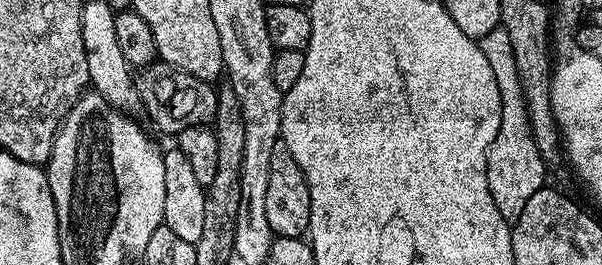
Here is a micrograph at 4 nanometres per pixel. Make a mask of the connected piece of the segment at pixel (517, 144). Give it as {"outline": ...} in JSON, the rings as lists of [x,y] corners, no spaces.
{"outline":[[[498,29],[479,40],[483,49],[483,57],[491,61],[491,69],[495,73],[495,81],[499,85],[499,97],[503,101],[503,117],[499,121],[499,133],[495,133],[495,141],[491,141],[491,149],[487,153],[487,185],[491,189],[491,197],[495,201],[495,209],[507,220],[515,220],[523,208],[539,188],[546,186],[546,162],[540,152],[528,125],[528,116],[522,100],[521,87],[515,67],[515,52],[511,49],[511,40],[504,29]]]}

